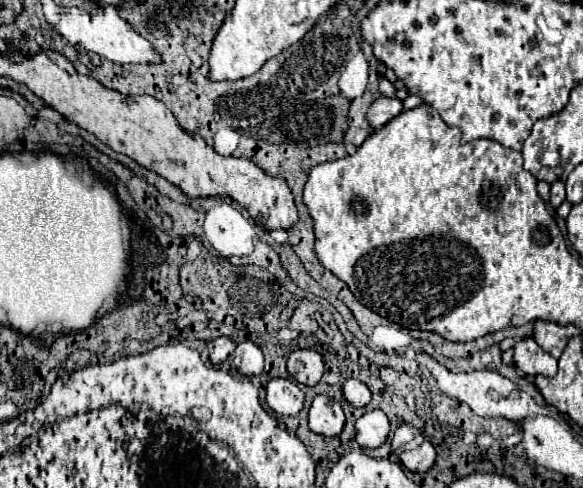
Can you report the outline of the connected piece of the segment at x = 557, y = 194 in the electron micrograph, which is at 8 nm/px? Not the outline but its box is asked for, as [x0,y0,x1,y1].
[550,180,566,208]

